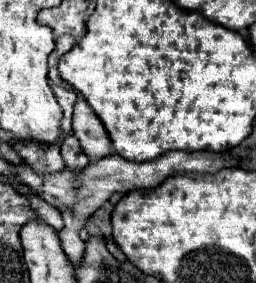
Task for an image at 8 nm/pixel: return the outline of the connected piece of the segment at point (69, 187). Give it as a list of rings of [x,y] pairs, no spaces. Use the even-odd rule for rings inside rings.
[[[167,152],[167,154],[159,156],[157,160],[141,162],[141,164],[125,160],[119,154],[111,154],[111,156],[105,156],[105,160],[99,160],[97,164],[89,164],[77,180],[73,180],[73,174],[69,172],[69,168],[63,170],[61,174],[55,174],[55,176],[39,176],[27,164],[17,166],[17,178],[23,184],[27,184],[31,188],[31,192],[35,192],[43,200],[47,200],[51,206],[61,210],[63,220],[65,220],[65,226],[59,232],[61,248],[65,250],[67,256],[83,256],[83,240],[79,236],[79,230],[85,226],[85,220],[99,206],[103,206],[103,202],[107,202],[115,192],[129,192],[129,190],[137,190],[137,188],[155,188],[157,184],[161,184],[161,180],[165,180],[167,176],[173,176],[173,174],[217,172],[219,169],[235,166],[237,166],[237,161],[230,158],[227,152],[223,152],[223,154],[213,154],[213,152],[193,152],[193,154],[191,152]]]

